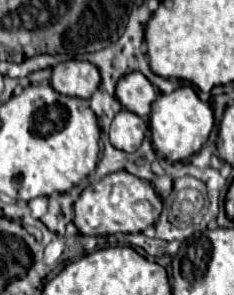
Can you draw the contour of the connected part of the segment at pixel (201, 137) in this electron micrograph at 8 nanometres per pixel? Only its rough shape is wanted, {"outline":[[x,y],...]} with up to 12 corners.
{"outline":[[193,87],[161,93],[149,115],[167,161],[195,155],[213,111]]}

